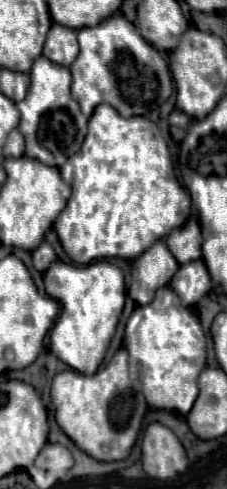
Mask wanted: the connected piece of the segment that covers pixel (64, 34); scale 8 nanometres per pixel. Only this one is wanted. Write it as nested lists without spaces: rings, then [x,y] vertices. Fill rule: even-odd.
[[[53,24],[45,40],[43,56],[61,66],[69,66],[77,58],[77,32],[67,26]]]

